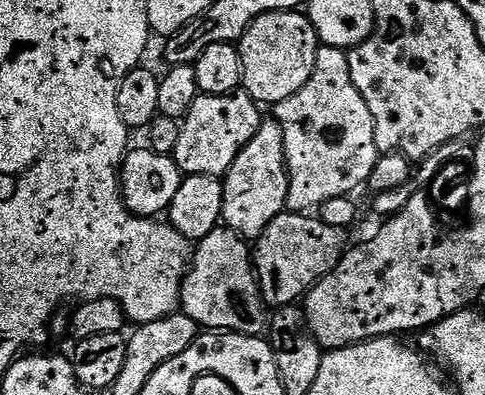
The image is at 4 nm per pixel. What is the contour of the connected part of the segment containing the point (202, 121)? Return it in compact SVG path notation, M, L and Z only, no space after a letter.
M199 95L192 103L192 111L181 122L180 143L176 143L173 153L175 163L183 174L195 177L221 178L236 163L243 147L256 135L263 123L263 110L255 101L245 95L229 97L207 97Z

